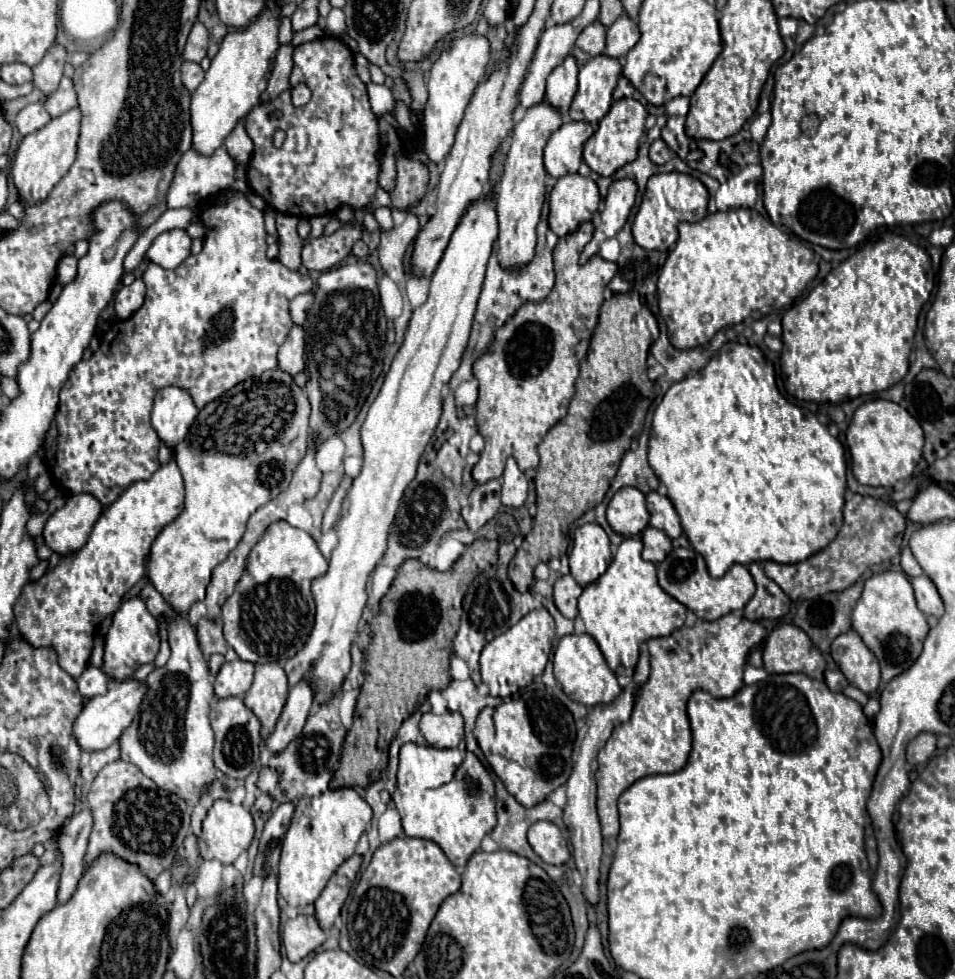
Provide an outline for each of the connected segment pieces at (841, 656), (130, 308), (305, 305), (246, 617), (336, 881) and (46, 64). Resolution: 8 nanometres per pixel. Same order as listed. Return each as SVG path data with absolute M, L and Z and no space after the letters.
M853 628L849 632L839 634L831 642L831 656L853 686L857 686L865 694L873 694L879 688L879 662Z
M137 278L133 284L123 286L115 294L115 314L119 320L127 320L135 310L141 308L145 300L145 284L141 278Z
M311 292L299 294L295 300L291 300L289 312L291 312L293 324L299 324L301 326L305 322L305 316L307 316L307 310L311 308L311 302L313 302L313 294Z
M287 522L271 524L263 538L253 546L245 574L237 582L235 592L223 604L223 634L237 656L253 664L285 662L293 658L305 646L315 624L315 600L311 594L311 582L325 572L327 560L321 556L315 540L307 532L293 528Z
M353 854L339 866L339 870L327 882L321 896L315 900L315 918L325 932L333 926L335 918L339 916L343 902L349 896L349 890L357 878L359 868L361 868L361 856Z
M53 44L51 50L47 50L43 62L39 62L39 66L33 68L33 84L37 90L43 92L41 102L45 102L59 86L59 80L63 76L63 64L67 62L67 52L63 50L63 46Z

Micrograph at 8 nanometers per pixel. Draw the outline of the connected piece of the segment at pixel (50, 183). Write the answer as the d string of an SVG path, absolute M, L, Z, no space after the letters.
M75 108L59 118L53 118L45 128L37 130L35 134L29 134L23 138L11 168L11 178L21 200L25 200L31 206L45 202L49 192L55 188L55 184L67 174L69 166L77 156L79 120L81 120L81 114Z

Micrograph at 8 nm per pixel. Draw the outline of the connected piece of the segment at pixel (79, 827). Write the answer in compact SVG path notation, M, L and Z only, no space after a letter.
M85 808L73 814L59 834L59 850L63 854L61 882L57 892L57 904L65 904L83 876L83 854L87 848L87 838L91 832L91 812Z

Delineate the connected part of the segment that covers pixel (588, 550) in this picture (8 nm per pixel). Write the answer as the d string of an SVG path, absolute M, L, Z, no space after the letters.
M583 524L575 530L569 566L571 576L581 586L595 582L607 570L611 558L611 542L599 524Z

